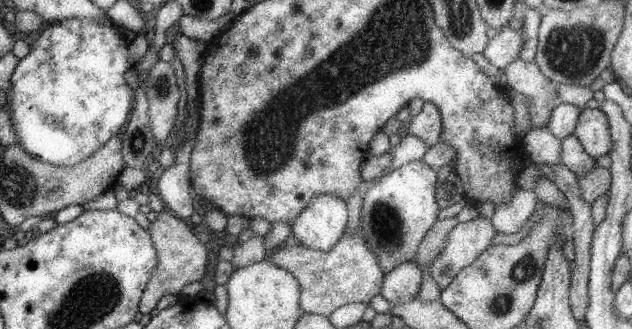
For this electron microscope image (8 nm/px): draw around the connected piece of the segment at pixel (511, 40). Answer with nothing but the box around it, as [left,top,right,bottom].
[481,27,523,70]

